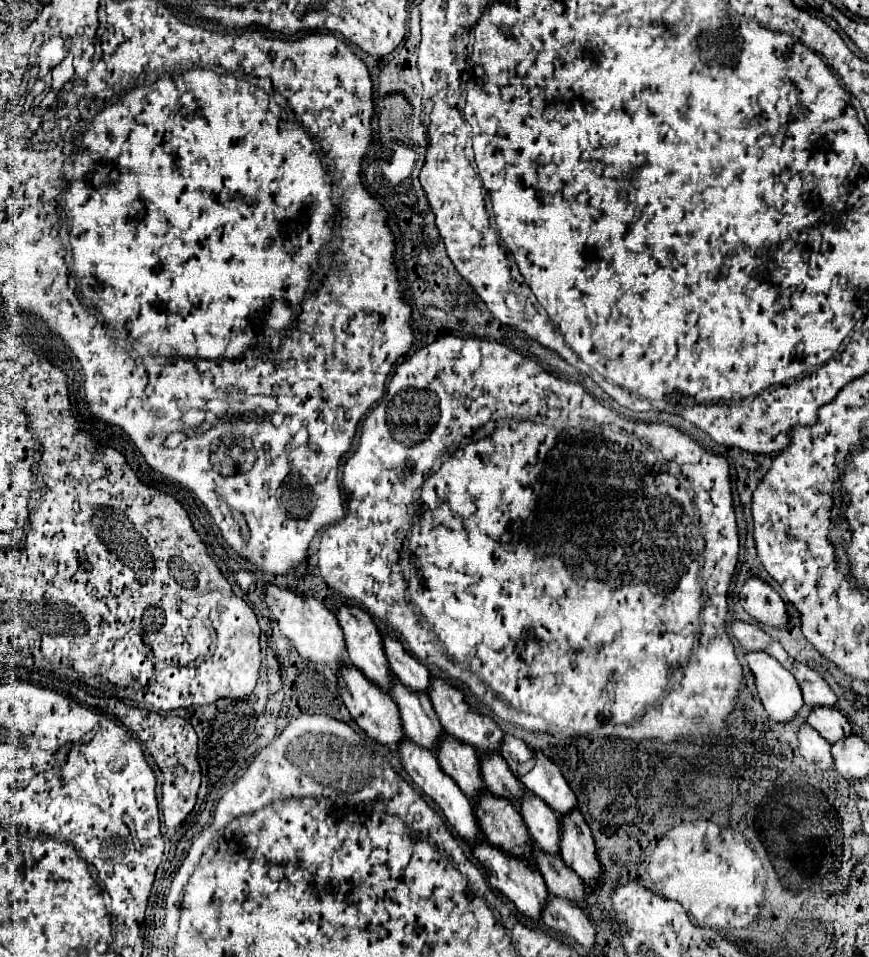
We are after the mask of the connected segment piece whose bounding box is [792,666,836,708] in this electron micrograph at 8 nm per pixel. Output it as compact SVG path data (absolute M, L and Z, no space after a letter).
M802 666L800 670L792 668L792 674L796 676L796 680L798 680L800 688L802 688L804 702L808 706L816 708L816 706L834 706L836 704L834 692L830 690L826 680L818 672L814 672L808 666Z

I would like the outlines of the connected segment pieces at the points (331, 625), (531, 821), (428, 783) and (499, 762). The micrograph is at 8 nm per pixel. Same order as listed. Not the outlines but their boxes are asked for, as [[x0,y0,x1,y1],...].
[[264,582,348,670],[518,792,560,854],[398,738,484,844],[480,752,524,804]]

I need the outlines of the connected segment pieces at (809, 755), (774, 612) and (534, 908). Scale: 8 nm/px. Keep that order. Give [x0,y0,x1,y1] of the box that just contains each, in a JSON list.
[[798,724,834,770],[740,576,788,628],[472,842,548,920]]

